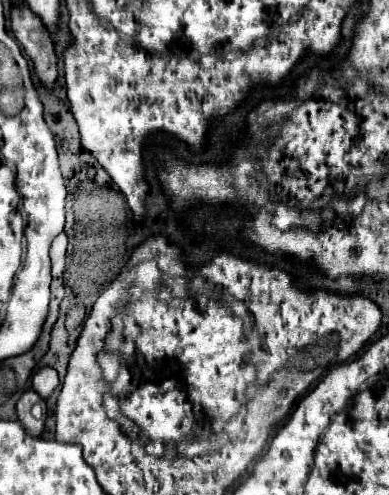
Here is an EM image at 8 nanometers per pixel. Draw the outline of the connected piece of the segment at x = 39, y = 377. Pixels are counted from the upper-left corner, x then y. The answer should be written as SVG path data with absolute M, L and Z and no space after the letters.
M42 367L32 375L32 389L36 389L42 395L42 399L48 399L50 393L58 387L58 383L60 379L54 367Z

